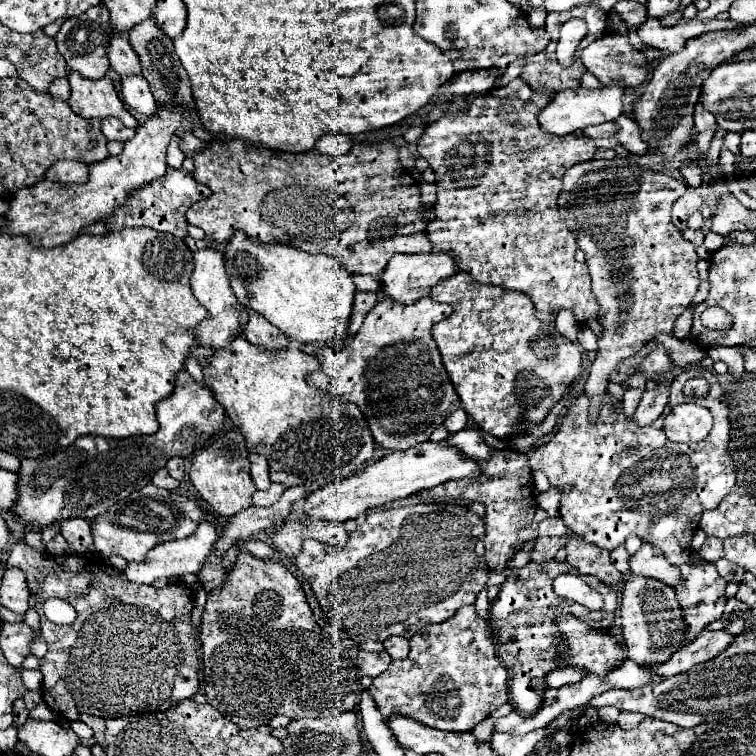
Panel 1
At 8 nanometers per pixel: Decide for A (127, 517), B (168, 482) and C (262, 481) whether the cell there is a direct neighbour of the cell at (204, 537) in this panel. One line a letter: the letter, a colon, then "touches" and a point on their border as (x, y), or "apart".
A: touches (167, 541)
B: apart
C: apart

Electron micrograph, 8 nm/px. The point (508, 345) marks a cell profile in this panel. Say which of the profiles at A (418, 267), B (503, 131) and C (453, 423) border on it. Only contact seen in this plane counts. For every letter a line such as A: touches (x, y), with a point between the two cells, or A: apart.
A: touches (436, 283)
B: touches (503, 287)
C: touches (466, 413)

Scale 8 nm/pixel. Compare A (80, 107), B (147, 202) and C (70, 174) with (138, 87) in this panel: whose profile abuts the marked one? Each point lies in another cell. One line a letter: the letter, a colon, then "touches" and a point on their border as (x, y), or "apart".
A: touches (123, 102)
B: apart
C: apart

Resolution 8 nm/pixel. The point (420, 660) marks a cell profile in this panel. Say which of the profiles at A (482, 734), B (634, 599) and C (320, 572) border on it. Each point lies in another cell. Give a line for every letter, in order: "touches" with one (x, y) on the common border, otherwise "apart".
A: touches (481, 721)
B: apart
C: touches (440, 621)

